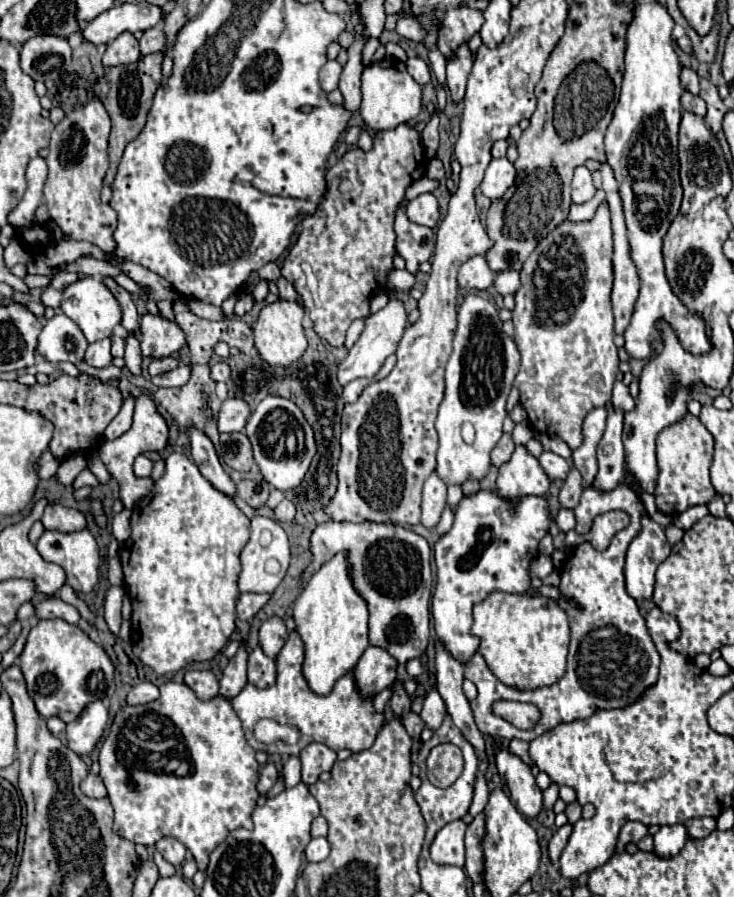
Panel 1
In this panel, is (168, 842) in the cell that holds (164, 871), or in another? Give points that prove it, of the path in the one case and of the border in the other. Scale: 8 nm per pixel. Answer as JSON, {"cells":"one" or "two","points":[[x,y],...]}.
{"cells":"two","points":[[154,849],[159,851],[159,853],[161,853],[161,855],[163,855],[163,857],[167,861],[169,861],[169,863],[172,863],[179,870]]}

